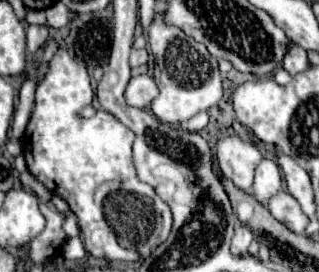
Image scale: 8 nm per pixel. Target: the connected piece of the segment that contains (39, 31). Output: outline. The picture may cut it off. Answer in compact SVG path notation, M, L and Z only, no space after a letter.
M28 26L26 38L28 38L28 50L30 52L38 52L46 44L48 28L46 26Z

